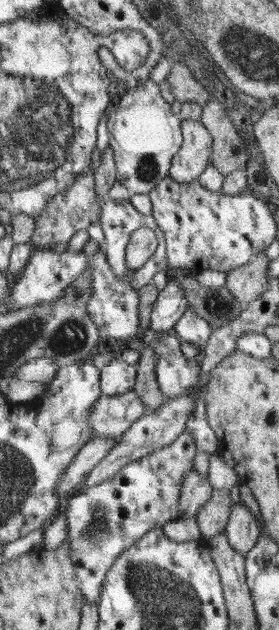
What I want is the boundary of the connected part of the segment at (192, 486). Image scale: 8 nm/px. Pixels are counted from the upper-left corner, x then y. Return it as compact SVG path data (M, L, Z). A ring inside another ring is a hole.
M194 466L189 473L185 473L183 479L183 493L181 493L181 505L179 505L180 519L196 519L199 510L213 496L214 487L208 478L201 478Z

